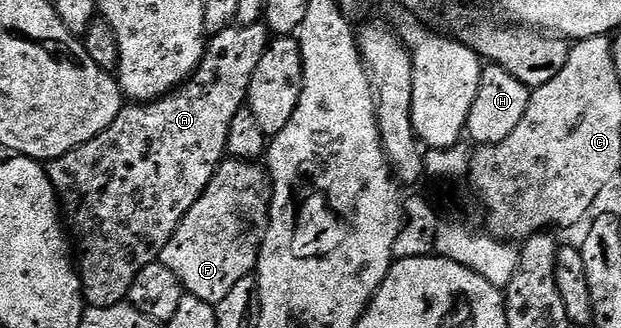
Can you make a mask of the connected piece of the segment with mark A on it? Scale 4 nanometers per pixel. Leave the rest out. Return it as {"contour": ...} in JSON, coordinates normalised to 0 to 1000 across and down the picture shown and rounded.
{"contour":[[[424,67],[396,82],[375,76],[357,88],[357,101],[340,110],[333,122],[329,180],[301,253],[285,265],[272,290],[262,290],[261,299],[251,302],[246,314],[200,323],[184,372],[164,405],[158,405],[158,418],[126,442],[113,466],[85,485],[76,500],[77,549],[84,555],[84,573],[90,582],[93,628],[108,689],[113,695],[114,726],[119,732],[119,765],[126,780],[129,878],[135,884],[135,921],[142,936],[182,936],[201,921],[209,893],[209,869],[216,869],[216,845],[222,845],[222,832],[229,832],[229,820],[235,820],[235,808],[256,793],[261,759],[267,759],[274,723],[280,723],[287,686],[296,671],[300,649],[306,649],[312,613],[319,613],[319,601],[329,595],[329,582],[338,564],[338,552],[348,537],[349,515],[354,512],[356,497],[364,482],[370,381],[375,375],[383,332],[390,332],[399,311],[403,235],[409,235],[409,210],[415,210],[415,186],[422,186],[422,162],[428,162],[433,128],[435,98]]]}

